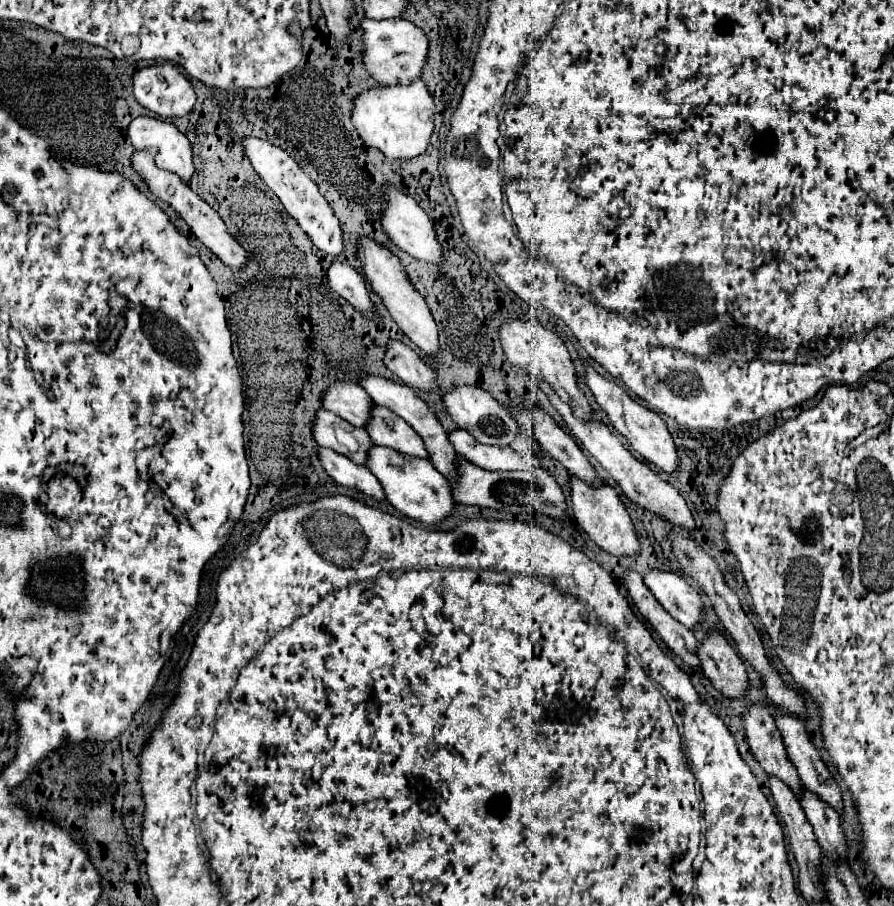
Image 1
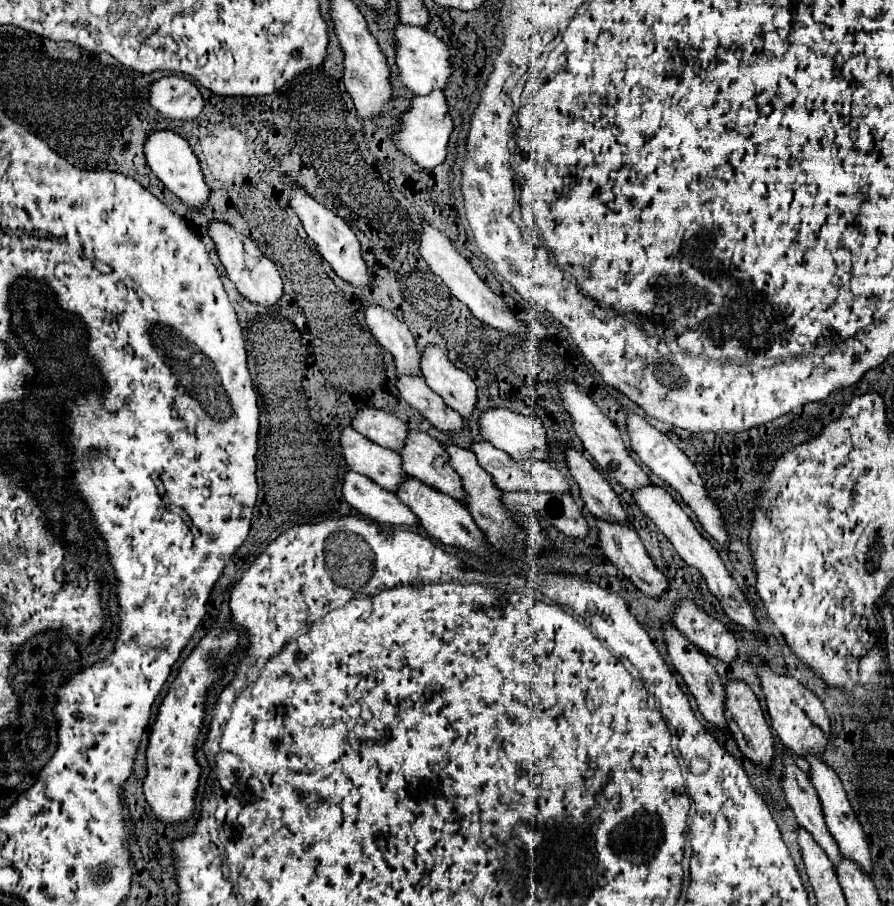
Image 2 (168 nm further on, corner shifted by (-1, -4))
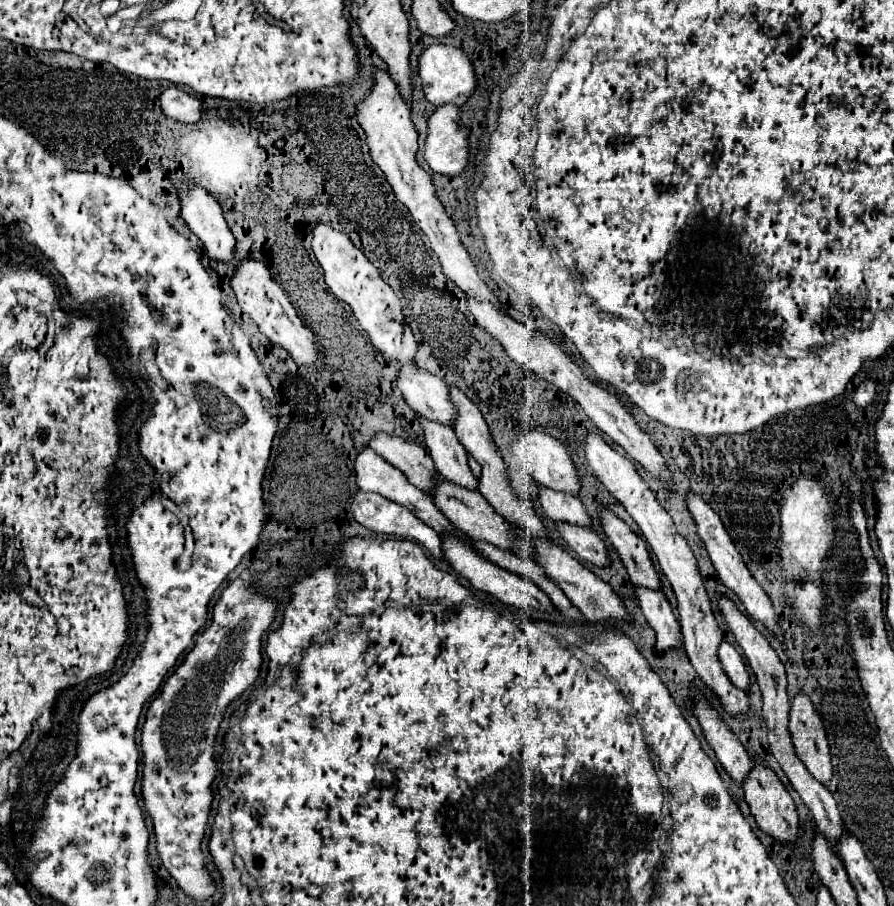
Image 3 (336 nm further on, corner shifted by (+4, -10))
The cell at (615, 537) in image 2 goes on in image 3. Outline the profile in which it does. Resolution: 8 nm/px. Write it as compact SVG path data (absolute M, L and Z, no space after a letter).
M635 590L635 594L647 622L657 634L657 650L667 652L667 650L683 648L681 624L673 616L665 594L655 590Z

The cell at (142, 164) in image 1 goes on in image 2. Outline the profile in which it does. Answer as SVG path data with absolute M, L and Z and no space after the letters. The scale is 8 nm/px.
M212 220L208 224L208 236L214 242L214 248L218 252L220 262L226 268L228 278L234 282L234 286L238 288L238 292L244 298L248 298L250 302L256 302L256 304L266 304L266 306L278 304L278 300L282 296L282 278L280 278L274 262L270 262L248 236L240 234L224 220Z

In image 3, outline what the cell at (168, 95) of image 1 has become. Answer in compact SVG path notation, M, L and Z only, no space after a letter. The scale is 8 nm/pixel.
M171 86L161 94L161 108L165 110L165 116L185 124L195 124L201 116L201 102L177 86Z

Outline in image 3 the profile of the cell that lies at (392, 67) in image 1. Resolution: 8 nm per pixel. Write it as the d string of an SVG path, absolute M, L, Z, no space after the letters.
M433 44L421 54L419 76L423 82L425 96L433 106L443 106L443 104L463 106L477 88L473 60L463 50L459 50L455 46L447 46L447 44Z

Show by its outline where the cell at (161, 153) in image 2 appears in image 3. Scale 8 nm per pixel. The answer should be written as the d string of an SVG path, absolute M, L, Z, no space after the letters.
M179 184L181 196L181 216L191 228L191 232L203 242L209 258L217 262L231 262L235 256L235 236L231 234L221 206L203 188L191 188L189 184Z

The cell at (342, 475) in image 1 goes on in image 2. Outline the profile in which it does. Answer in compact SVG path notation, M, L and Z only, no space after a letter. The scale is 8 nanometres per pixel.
M346 468L342 478L342 494L354 510L372 518L374 522L400 526L418 524L414 520L414 514L392 492L386 492L368 476L362 476L350 468Z

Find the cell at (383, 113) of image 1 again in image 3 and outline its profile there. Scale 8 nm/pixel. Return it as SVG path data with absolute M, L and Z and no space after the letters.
M439 106L429 118L425 160L431 170L445 176L457 176L467 168L469 128L461 122L459 106Z

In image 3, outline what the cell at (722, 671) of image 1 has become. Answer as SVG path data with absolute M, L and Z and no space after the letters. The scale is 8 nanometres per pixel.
M755 764L753 772L749 774L749 778L743 784L743 792L745 792L745 802L749 804L751 814L757 822L757 826L761 828L761 832L769 834L773 840L777 840L785 846L797 846L799 816L797 816L797 810L795 810L795 804L793 804L789 792L785 790L785 786L777 778L777 774L763 764Z

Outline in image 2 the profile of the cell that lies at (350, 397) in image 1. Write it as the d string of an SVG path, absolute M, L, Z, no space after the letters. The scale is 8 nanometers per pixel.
M362 406L352 418L352 428L370 438L372 442L396 450L402 446L408 426L398 420L392 412L376 410L372 406Z

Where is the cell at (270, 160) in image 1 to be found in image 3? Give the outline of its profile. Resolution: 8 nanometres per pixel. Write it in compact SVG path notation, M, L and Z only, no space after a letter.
M327 224L313 228L313 254L325 272L325 284L341 302L349 304L359 326L369 334L373 348L387 362L395 362L399 366L411 364L417 354L413 330L405 322L399 298L395 296L393 288L381 278L379 270L369 262L369 258L345 234L333 230Z

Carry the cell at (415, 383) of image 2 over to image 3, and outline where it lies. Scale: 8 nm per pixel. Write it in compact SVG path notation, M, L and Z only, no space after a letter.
M419 416L419 422L425 430L425 444L429 448L429 454L437 466L437 472L467 490L477 490L477 478L471 474L471 468L467 464L467 450L457 440L455 432L449 430L449 426L437 426L437 422L425 422L425 418Z

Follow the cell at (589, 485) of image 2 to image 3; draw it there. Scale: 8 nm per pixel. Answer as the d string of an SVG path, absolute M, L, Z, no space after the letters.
M599 504L599 512L603 518L605 536L613 544L613 548L619 552L629 572L631 584L639 588L649 588L649 590L661 590L659 574L653 566L653 560L649 556L649 550L643 538L633 534L633 530L623 520L619 520L615 514L611 514L601 504Z

